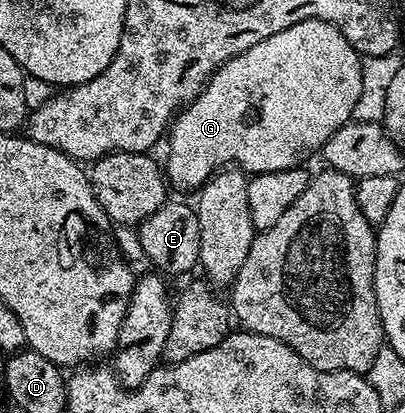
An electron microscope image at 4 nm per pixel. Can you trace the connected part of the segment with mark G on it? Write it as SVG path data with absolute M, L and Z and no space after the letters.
M323 20L297 22L224 62L172 119L165 136L166 179L174 187L176 184L179 188L199 190L216 172L228 166L247 174L300 167L307 162L303 160L309 159L314 152L316 155L323 143L352 119L353 108L361 94L362 63L355 47Z

